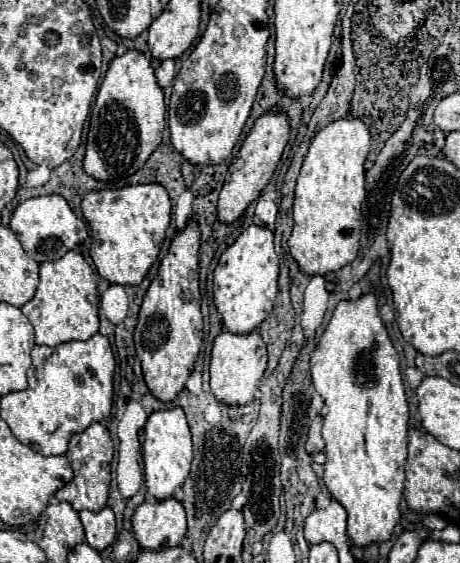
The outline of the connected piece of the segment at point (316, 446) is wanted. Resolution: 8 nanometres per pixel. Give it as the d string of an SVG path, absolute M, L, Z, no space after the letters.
M315 416L315 420L311 422L311 428L309 428L309 438L307 438L307 452L309 454L315 454L315 452L321 452L325 448L325 442L321 438L321 426L323 426L323 418L321 416Z

